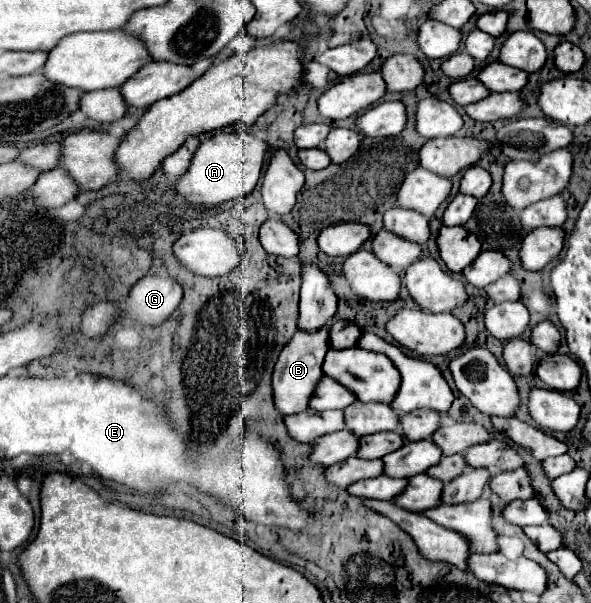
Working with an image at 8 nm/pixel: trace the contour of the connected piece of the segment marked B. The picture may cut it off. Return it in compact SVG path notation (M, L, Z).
M328 326L320 328L320 332L296 330L292 340L284 346L284 350L280 352L280 358L274 366L274 376L272 376L274 404L282 416L308 410L308 400L312 398L316 384L324 378L324 372L320 372L320 364L324 364L324 356L328 350L330 350L328 348Z

